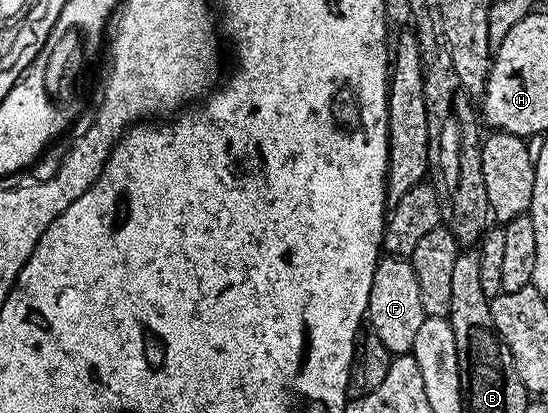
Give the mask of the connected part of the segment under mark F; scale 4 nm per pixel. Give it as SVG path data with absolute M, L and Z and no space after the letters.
M386 255L381 258L372 275L372 291L366 308L369 328L380 335L380 343L388 347L391 355L406 355L416 343L420 323L426 321L426 312L420 303L420 283L416 283L416 271L404 257Z

